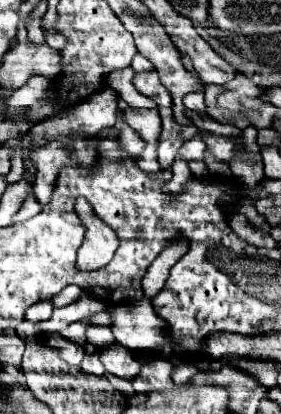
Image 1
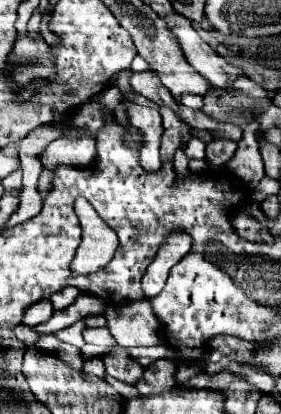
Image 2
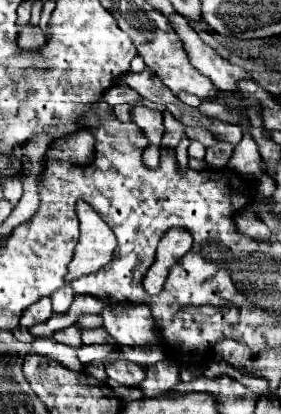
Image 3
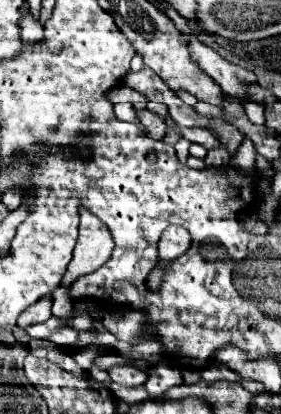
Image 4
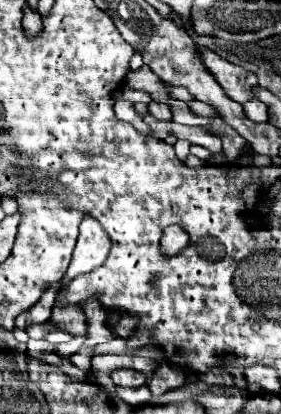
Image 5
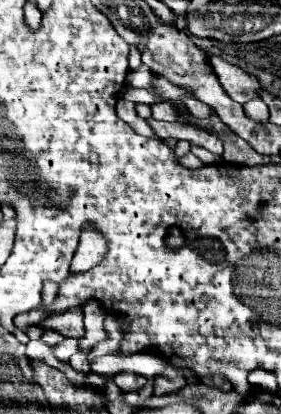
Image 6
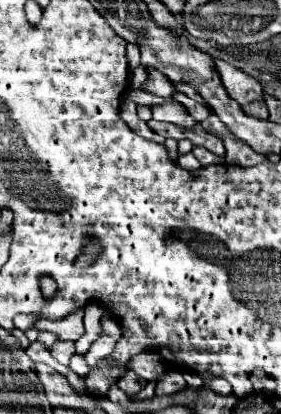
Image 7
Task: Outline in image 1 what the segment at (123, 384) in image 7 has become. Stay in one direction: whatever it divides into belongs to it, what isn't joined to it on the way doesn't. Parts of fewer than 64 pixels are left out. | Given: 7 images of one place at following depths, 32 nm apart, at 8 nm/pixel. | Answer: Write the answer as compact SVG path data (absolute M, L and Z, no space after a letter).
M110 346L100 352L100 360L106 368L106 374L124 378L124 380L134 380L140 374L140 362L132 356L122 346Z

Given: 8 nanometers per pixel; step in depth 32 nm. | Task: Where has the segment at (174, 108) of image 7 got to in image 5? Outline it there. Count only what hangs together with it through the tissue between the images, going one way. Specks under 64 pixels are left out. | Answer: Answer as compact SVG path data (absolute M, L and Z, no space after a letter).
M155 101L150 102L149 112L159 120L164 120L164 121L172 120L171 109L168 105L164 103L158 103Z

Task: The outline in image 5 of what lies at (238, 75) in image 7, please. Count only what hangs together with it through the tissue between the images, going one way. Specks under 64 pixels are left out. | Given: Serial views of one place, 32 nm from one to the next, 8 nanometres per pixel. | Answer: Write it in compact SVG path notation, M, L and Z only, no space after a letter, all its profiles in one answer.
M198 48L202 52L202 60L204 66L214 74L214 78L218 80L218 84L224 88L224 92L234 100L234 102L248 102L254 98L252 88L258 86L258 80L252 72L246 72L240 66L234 66L226 60L222 60L218 54L206 50L206 48Z

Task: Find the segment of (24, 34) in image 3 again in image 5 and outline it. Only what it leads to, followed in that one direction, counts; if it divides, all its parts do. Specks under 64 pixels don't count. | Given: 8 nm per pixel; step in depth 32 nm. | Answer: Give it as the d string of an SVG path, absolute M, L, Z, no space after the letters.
M28 4L24 8L24 20L22 20L22 24L24 24L24 30L26 30L28 36L36 36L40 32L40 28L42 28L40 14L36 10L32 10Z

